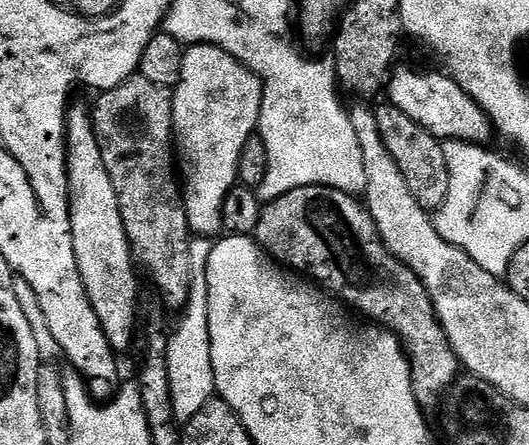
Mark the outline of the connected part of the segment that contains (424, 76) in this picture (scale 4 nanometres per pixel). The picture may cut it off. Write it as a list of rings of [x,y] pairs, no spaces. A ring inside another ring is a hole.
[[[399,65],[390,76],[388,83],[389,105],[400,108],[400,112],[404,112],[404,116],[412,116],[412,120],[419,122],[428,132],[432,132],[432,136],[436,136],[439,140],[454,138],[455,143],[489,143],[490,130],[492,131],[491,118],[483,110],[482,105],[478,103],[478,99],[472,97],[468,92],[464,92],[464,88],[460,88],[460,84],[453,76],[446,72],[441,74],[438,70],[417,70],[414,66],[401,66]]]

